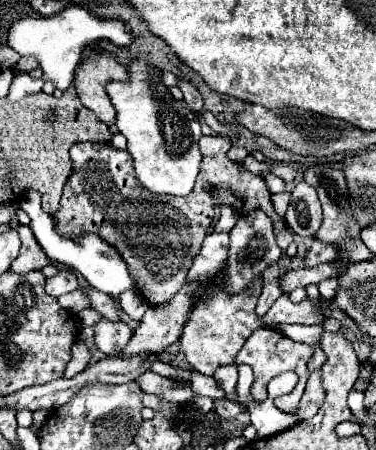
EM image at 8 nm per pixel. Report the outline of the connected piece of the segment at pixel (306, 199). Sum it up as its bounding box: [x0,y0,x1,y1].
[285,182,323,238]

